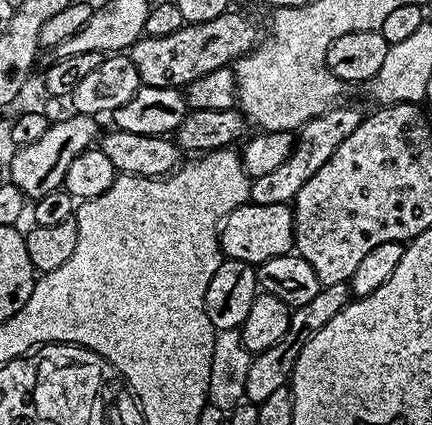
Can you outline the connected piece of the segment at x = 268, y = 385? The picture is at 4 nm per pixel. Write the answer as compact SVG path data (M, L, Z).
M347 283L326 284L321 287L318 298L306 302L306 306L291 309L292 317L284 337L278 342L274 342L274 346L270 346L270 350L262 350L251 357L249 369L246 373L244 400L249 404L261 404L266 402L268 395L274 394L274 390L285 387L289 383L292 368L296 364L302 346L306 346L308 339L323 324L330 322L330 318L334 318L334 314L342 311L344 305L349 303L349 300L350 288Z

